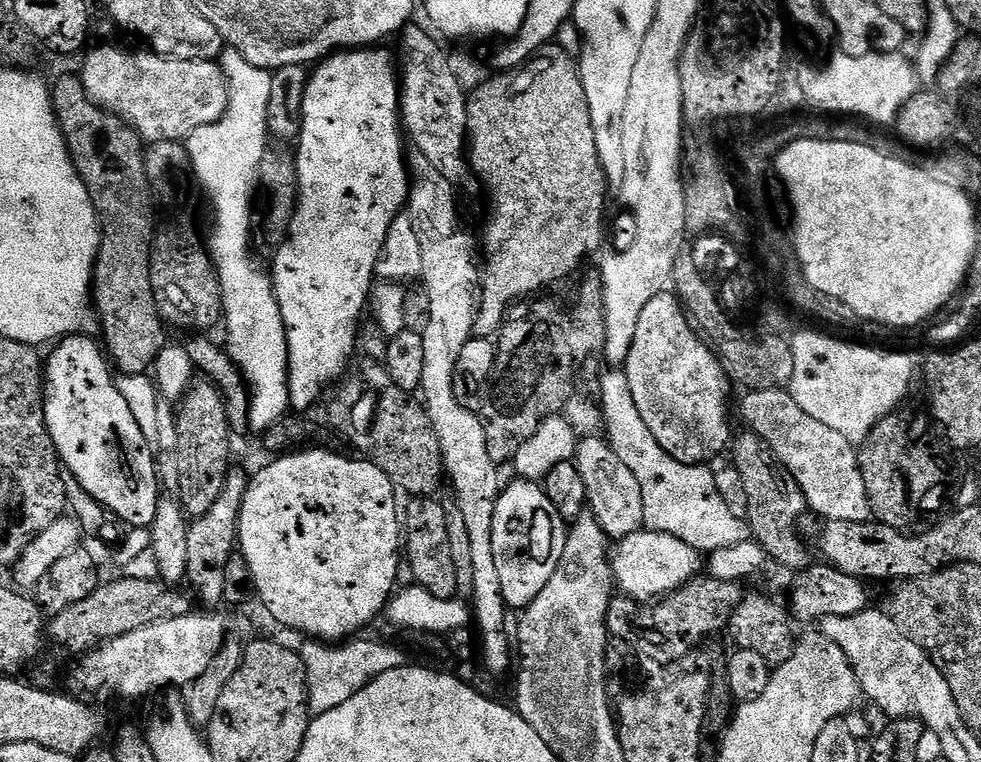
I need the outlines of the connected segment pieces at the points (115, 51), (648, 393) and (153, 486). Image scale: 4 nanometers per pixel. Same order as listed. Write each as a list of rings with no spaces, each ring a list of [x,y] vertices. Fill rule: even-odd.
[[[108,44],[105,48],[96,48],[84,60],[84,69],[78,72],[78,79],[83,84],[89,100],[93,104],[99,106],[106,112],[112,113],[114,116],[119,116],[121,121],[132,125],[136,130],[136,134],[141,141],[149,144],[157,144],[163,140],[179,140],[181,142],[187,141],[188,135],[194,130],[198,130],[198,126],[206,126],[221,120],[228,109],[228,78],[224,71],[219,66],[216,60],[174,60],[171,56],[158,56],[151,50],[143,50],[144,52],[127,52],[124,48],[115,48],[114,45]]]
[[[665,290],[646,302],[622,370],[628,376],[638,414],[642,414],[650,434],[658,438],[658,446],[666,454],[683,464],[707,465],[712,462],[708,460],[729,447],[730,377],[719,355],[705,343],[684,305],[671,291]]]
[[[73,334],[63,337],[53,347],[57,348],[49,356],[46,356],[46,363],[44,364],[44,417],[46,418],[46,426],[50,430],[50,438],[54,442],[56,452],[61,458],[63,467],[67,469],[70,476],[70,471],[72,471],[73,478],[97,500],[97,505],[109,508],[111,512],[121,516],[133,528],[147,528],[155,521],[155,512],[158,510],[162,497],[162,480],[158,474],[156,477],[156,460],[152,457],[153,445],[142,434],[142,426],[138,426],[138,422],[134,422],[134,413],[130,411],[130,405],[127,404],[126,398],[122,398],[117,377],[115,375],[112,377],[113,369],[110,367],[105,353],[102,351],[101,345],[97,341],[96,345],[92,339],[93,337],[88,334]]]

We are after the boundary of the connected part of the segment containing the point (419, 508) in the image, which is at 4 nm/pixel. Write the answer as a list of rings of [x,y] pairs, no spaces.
[[[412,498],[407,502],[408,509],[403,509],[402,512],[402,536],[406,541],[406,563],[414,572],[414,578],[419,587],[434,594],[434,598],[453,599],[458,592],[458,577],[454,575],[454,558],[450,554],[450,534],[446,534],[444,505],[436,498]]]

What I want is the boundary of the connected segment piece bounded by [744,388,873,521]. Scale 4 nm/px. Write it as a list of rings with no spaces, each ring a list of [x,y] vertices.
[[[771,388],[761,392],[749,391],[744,400],[744,420],[751,431],[757,432],[761,438],[776,451],[776,456],[794,474],[802,494],[808,499],[809,509],[829,520],[863,520],[873,515],[871,504],[868,503],[868,491],[864,485],[864,472],[860,469],[860,457],[857,449],[838,430],[830,430],[818,418],[810,418],[798,402],[794,402],[791,391]]]

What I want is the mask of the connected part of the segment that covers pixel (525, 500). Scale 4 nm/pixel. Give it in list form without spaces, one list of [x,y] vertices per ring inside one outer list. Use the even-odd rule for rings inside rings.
[[[513,479],[513,484],[503,489],[497,498],[497,508],[493,520],[494,562],[498,565],[498,578],[502,581],[502,596],[509,609],[523,610],[528,607],[542,590],[546,590],[546,582],[554,578],[554,570],[558,570],[564,544],[568,541],[568,528],[565,521],[556,513],[554,502],[544,492],[543,487],[534,480]]]

